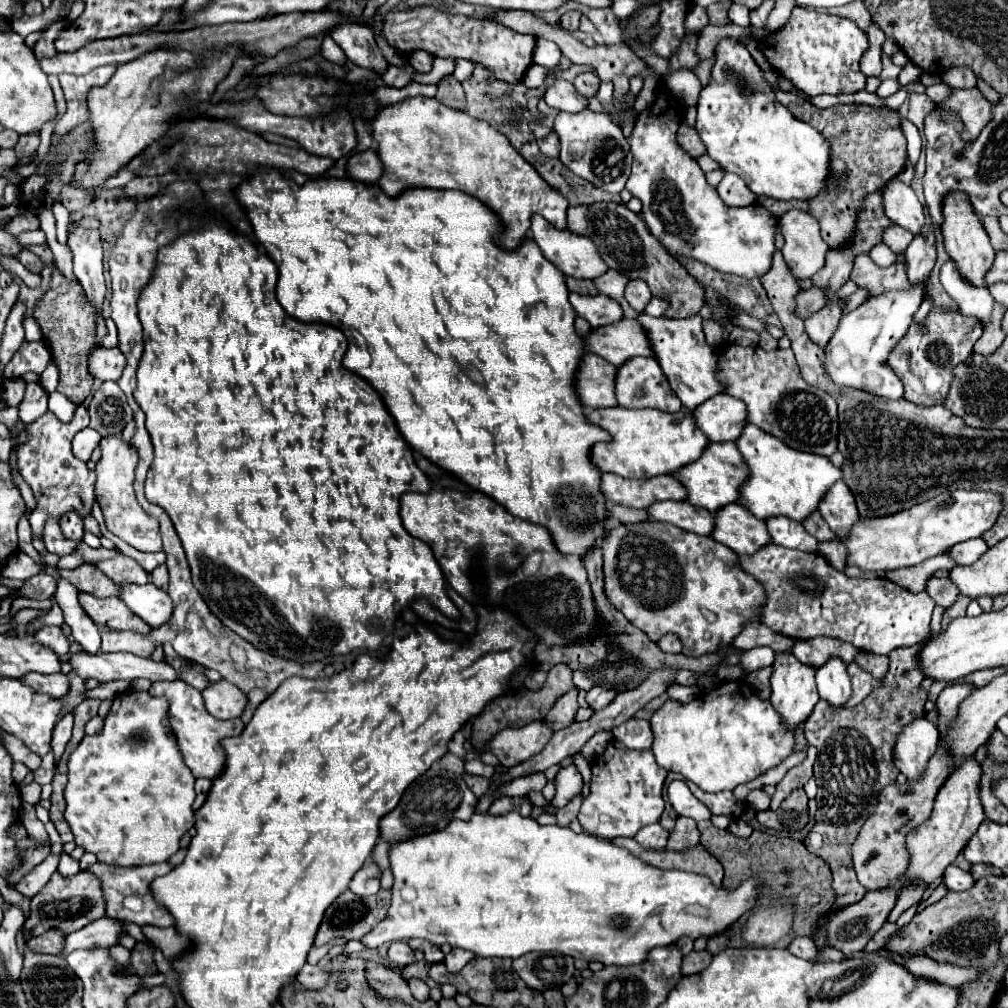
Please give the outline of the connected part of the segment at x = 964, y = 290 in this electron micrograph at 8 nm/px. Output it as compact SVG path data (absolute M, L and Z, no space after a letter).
M951 260L941 268L941 284L945 286L947 294L955 300L961 314L975 316L981 324L987 324L993 308L993 298L987 288L979 288L963 280Z

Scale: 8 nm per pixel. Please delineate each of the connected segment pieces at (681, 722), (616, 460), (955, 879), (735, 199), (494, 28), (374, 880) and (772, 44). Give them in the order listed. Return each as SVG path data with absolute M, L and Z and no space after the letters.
M719 686L709 694L701 694L689 704L667 700L651 718L655 732L653 754L665 770L679 772L705 792L733 790L749 782L769 768L781 764L795 746L795 734L785 730L775 708L751 694L731 692Z
M599 408L587 414L589 422L601 426L611 434L611 442L599 442L591 450L591 460L601 472L613 472L623 478L655 478L661 474L673 474L679 468L695 462L709 438L697 428L695 418L687 408L677 414L665 414L659 410L627 410L627 408Z
M953 864L945 870L943 880L945 880L949 890L957 890L957 892L965 892L965 890L973 888L973 884L975 884L971 872L965 872L965 870L961 870L961 868L953 866Z
M725 172L723 180L717 186L717 192L727 206L747 206L757 200L757 196L747 188L747 184L733 172Z
M417 6L401 12L387 12L381 20L381 32L389 46L401 54L425 50L441 58L465 58L477 62L493 72L497 80L517 84L527 68L533 64L535 38L529 34L517 34L493 20L467 18L463 14L447 14L433 6Z
M367 862L349 882L349 890L357 896L373 896L381 890L381 870L375 862Z
M795 6L791 18L763 40L757 40L767 62L807 96L865 90L867 76L861 72L861 56L869 50L867 34L851 20Z

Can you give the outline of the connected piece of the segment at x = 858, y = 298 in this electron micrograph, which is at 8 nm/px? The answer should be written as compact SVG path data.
M857 288L857 292L851 294L849 300L847 300L847 310L855 310L855 308L861 306L867 298L869 298L869 290L867 290L867 288Z

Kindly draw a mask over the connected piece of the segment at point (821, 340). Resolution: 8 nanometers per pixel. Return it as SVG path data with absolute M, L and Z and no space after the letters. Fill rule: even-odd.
M829 300L829 304L823 310L819 310L817 314L813 314L811 318L805 320L809 338L815 344L819 344L821 348L825 348L825 344L829 344L829 340L833 338L833 332L837 330L839 318L841 318L841 310L839 310L837 302Z

